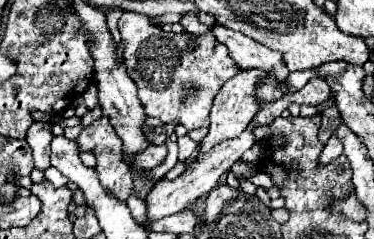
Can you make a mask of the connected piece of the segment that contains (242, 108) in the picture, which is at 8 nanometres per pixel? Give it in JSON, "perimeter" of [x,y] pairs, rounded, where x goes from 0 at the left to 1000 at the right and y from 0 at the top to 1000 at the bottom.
{"perimeter":[[[658,289],[658,297],[636,297],[636,314],[626,314],[615,339],[604,339],[604,356],[583,381],[572,439],[567,439],[567,473],[561,473],[561,548],[540,590],[540,615],[529,640],[556,640],[572,607],[583,607],[594,582],[610,573],[631,573],[642,565],[663,515],[674,506],[674,490],[690,473],[695,439],[690,439],[690,397],[684,397],[684,364],[695,356],[695,339],[711,331],[711,297],[695,289]]]}

